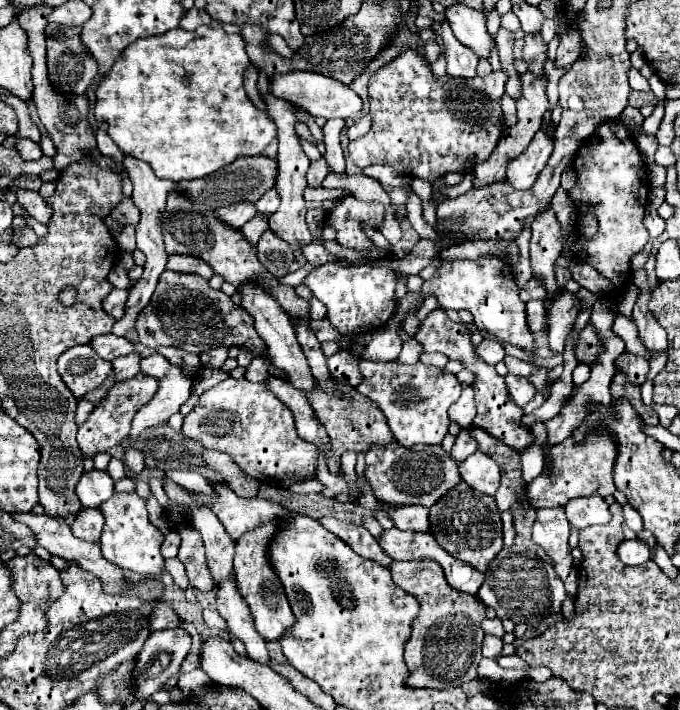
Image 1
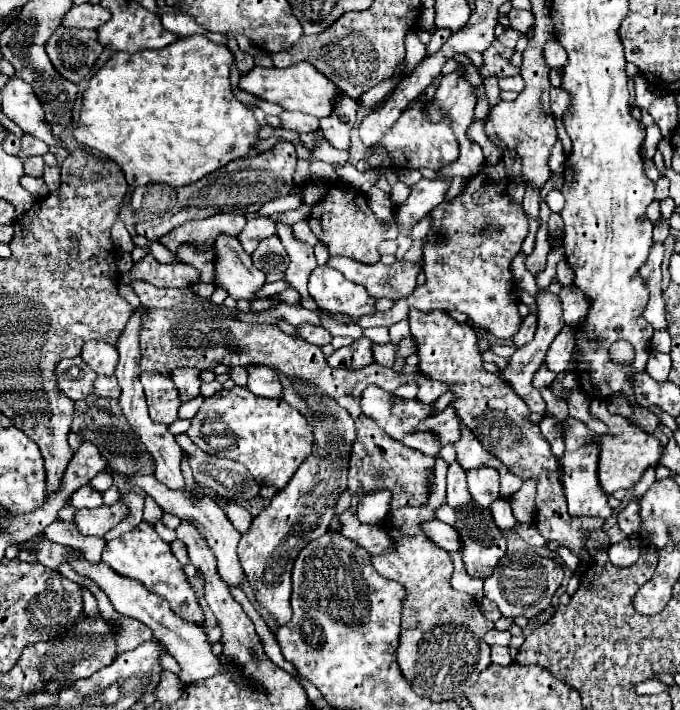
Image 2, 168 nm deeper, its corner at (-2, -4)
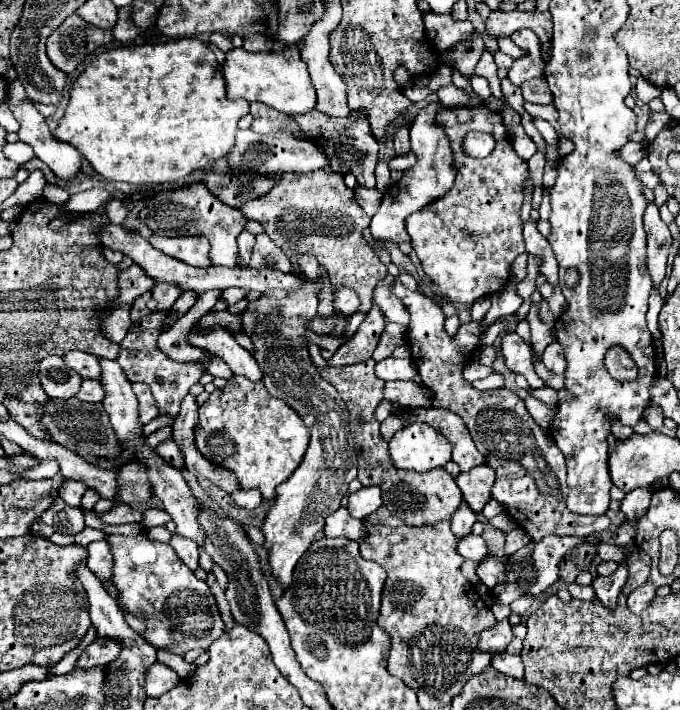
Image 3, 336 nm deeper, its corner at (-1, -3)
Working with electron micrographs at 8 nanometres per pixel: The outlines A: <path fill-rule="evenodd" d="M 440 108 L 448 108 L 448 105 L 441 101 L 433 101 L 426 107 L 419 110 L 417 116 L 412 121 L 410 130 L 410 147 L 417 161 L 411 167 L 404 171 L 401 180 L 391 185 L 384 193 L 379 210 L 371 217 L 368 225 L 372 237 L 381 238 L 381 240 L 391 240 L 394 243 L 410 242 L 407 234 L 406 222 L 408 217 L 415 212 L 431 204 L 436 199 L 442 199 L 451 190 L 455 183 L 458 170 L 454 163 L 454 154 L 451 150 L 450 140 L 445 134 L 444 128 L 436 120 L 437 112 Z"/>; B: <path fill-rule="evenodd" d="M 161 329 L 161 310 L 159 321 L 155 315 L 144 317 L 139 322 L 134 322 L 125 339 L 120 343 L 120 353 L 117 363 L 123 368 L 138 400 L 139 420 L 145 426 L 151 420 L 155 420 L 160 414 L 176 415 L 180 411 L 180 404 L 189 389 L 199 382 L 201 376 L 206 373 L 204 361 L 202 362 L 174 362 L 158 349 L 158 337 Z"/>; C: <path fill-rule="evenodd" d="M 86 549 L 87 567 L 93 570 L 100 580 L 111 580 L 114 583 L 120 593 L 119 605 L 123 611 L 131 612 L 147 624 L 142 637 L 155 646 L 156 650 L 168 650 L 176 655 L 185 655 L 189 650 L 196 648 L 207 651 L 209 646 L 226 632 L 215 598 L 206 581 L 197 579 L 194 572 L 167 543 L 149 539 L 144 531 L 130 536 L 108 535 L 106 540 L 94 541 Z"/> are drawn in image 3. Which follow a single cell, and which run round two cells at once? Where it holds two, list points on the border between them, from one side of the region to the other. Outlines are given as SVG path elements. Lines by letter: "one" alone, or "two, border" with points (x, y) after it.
A: one
B: two, border (132, 382), (142, 381), (150, 389), (150, 393), (160, 413)
C: two, border (106, 539), (111, 556), (110, 579)

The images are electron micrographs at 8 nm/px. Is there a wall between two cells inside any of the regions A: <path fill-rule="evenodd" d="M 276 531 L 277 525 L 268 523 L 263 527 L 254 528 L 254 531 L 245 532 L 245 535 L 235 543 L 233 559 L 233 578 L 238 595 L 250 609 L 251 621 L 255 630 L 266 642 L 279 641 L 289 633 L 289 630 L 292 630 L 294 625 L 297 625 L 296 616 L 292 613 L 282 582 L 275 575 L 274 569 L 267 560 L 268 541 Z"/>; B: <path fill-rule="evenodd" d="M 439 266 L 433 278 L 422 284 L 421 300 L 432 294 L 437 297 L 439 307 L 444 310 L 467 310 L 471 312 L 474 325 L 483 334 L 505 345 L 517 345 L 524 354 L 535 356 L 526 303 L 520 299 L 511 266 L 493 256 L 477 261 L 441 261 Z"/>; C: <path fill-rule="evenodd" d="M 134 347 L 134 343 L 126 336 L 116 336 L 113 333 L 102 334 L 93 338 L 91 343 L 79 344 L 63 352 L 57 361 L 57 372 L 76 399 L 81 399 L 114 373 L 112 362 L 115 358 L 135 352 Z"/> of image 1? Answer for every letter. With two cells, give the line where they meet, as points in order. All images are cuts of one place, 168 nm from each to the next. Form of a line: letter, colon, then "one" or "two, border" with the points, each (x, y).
A: one
B: one
C: two, border (91, 342), (93, 349), (101, 357), (111, 362)

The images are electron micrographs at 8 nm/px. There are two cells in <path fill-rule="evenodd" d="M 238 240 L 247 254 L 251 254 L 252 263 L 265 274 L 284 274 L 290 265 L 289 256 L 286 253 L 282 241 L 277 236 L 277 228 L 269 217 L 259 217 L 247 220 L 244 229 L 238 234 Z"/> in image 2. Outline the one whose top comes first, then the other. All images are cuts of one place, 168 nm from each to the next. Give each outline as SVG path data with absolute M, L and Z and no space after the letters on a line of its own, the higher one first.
M269 217L247 220L244 229L238 234L238 240L247 254L253 254L263 238L277 234L276 224Z
M277 234L263 238L251 258L253 265L264 272L264 275L284 274L290 265L289 256Z

